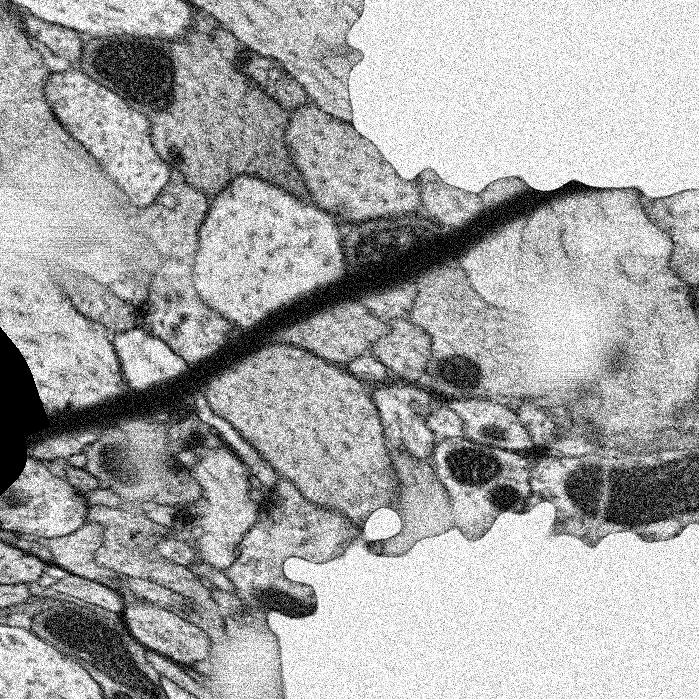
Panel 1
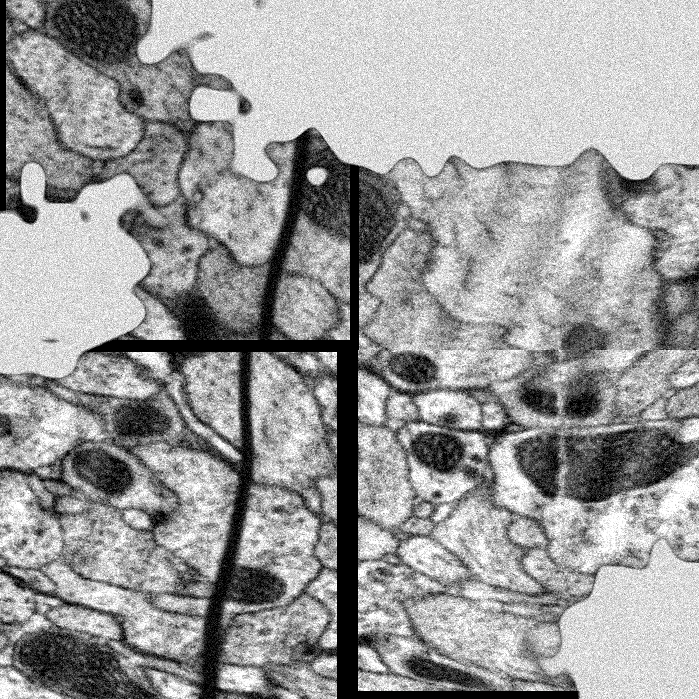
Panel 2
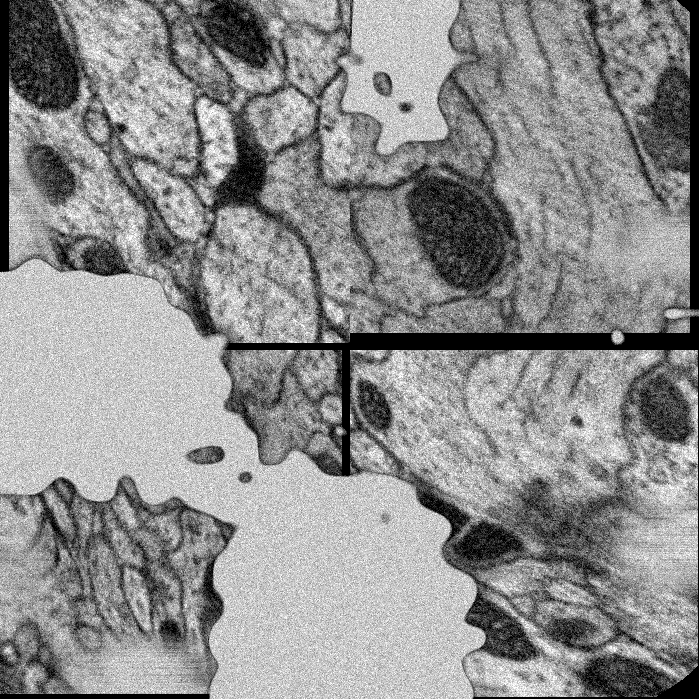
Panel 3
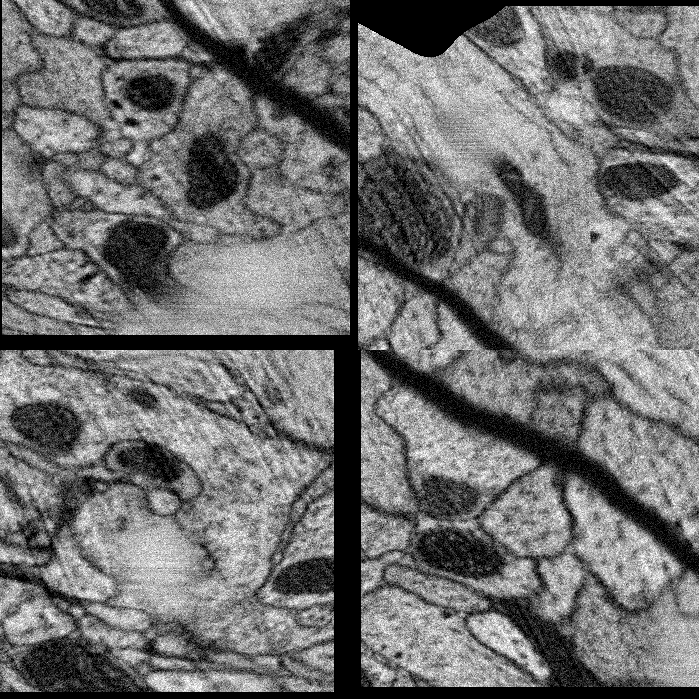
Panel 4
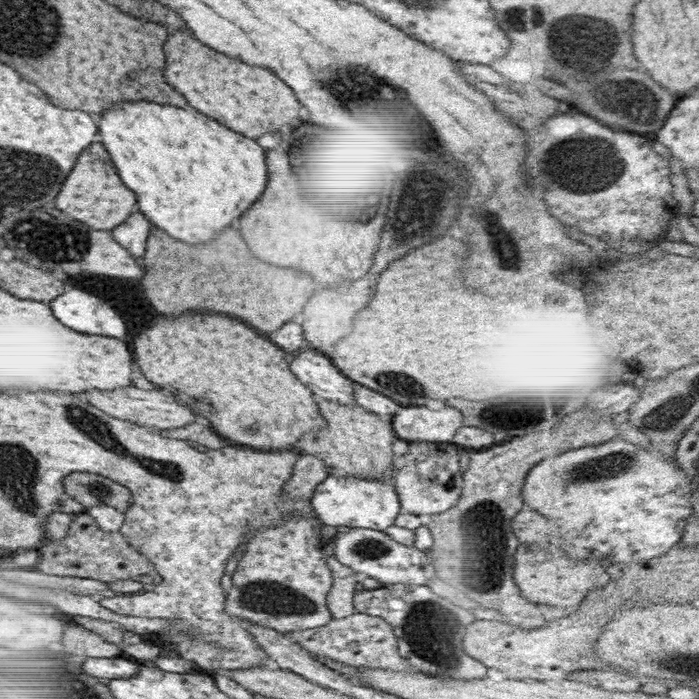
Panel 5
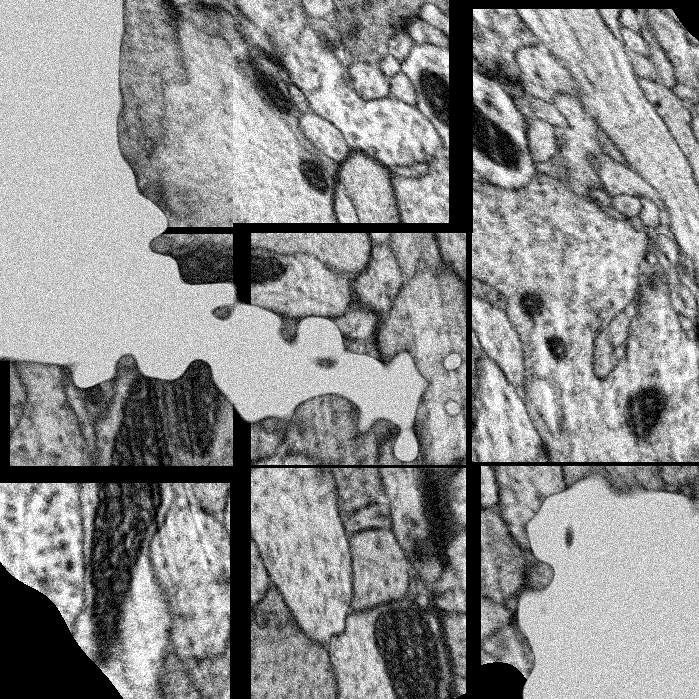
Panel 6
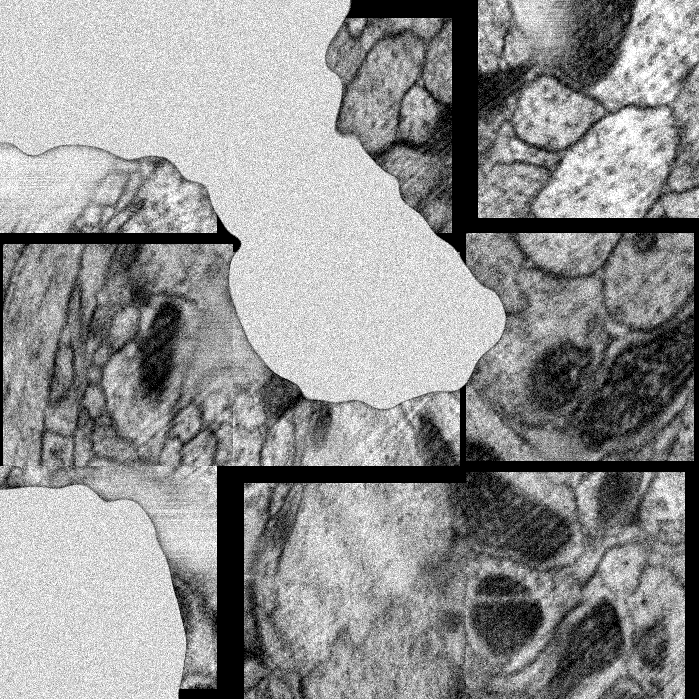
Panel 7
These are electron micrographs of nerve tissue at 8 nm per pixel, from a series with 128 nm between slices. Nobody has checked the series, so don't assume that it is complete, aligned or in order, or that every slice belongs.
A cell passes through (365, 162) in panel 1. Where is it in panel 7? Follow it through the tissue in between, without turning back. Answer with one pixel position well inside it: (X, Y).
(671, 247)

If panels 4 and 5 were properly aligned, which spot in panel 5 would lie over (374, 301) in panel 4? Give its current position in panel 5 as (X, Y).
(287, 303)

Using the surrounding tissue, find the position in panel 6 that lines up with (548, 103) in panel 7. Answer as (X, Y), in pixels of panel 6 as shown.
(386, 577)

